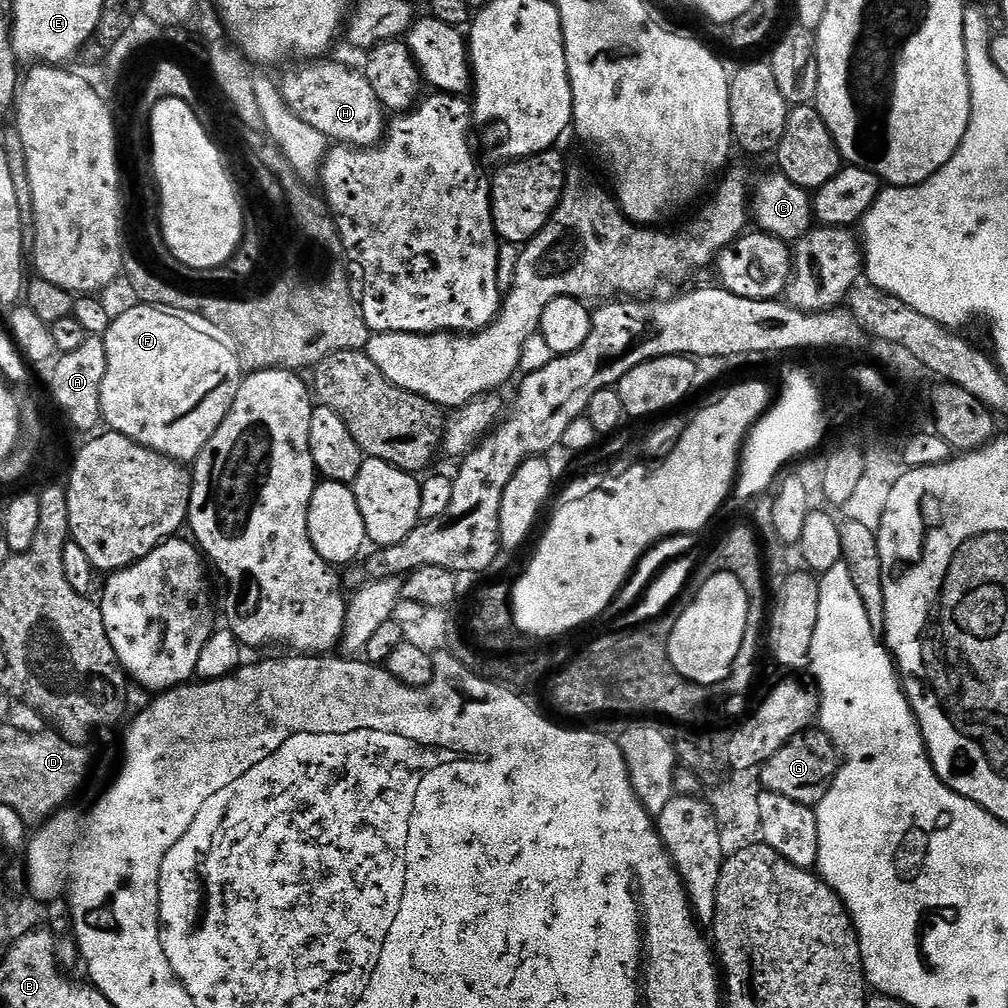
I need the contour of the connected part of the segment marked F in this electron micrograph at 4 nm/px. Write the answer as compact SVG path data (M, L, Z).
M136 302L133 305L133 308L126 309L121 316L119 314L113 315L111 326L104 331L106 378L102 378L102 414L100 415L100 419L111 431L122 434L126 438L130 438L134 442L138 442L158 454L169 456L171 460L195 462L202 454L206 442L210 442L210 438L214 438L218 426L222 426L226 414L234 406L234 398L238 394L242 379L240 360L236 356L236 351L225 343L219 335L213 334L211 331L208 331L208 333L203 332L200 328L195 328L188 321L191 319L185 318L183 315L177 314L167 308L155 308L153 304Z

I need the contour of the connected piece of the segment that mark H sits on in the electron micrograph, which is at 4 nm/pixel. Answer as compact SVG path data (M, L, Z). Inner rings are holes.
M316 58L311 62L293 64L296 65L284 77L279 77L280 93L282 98L286 98L286 106L290 106L290 110L294 110L306 126L314 126L314 130L327 136L329 141L349 148L375 148L383 141L386 135L386 109L359 67L347 68L344 64L335 64L332 58Z

